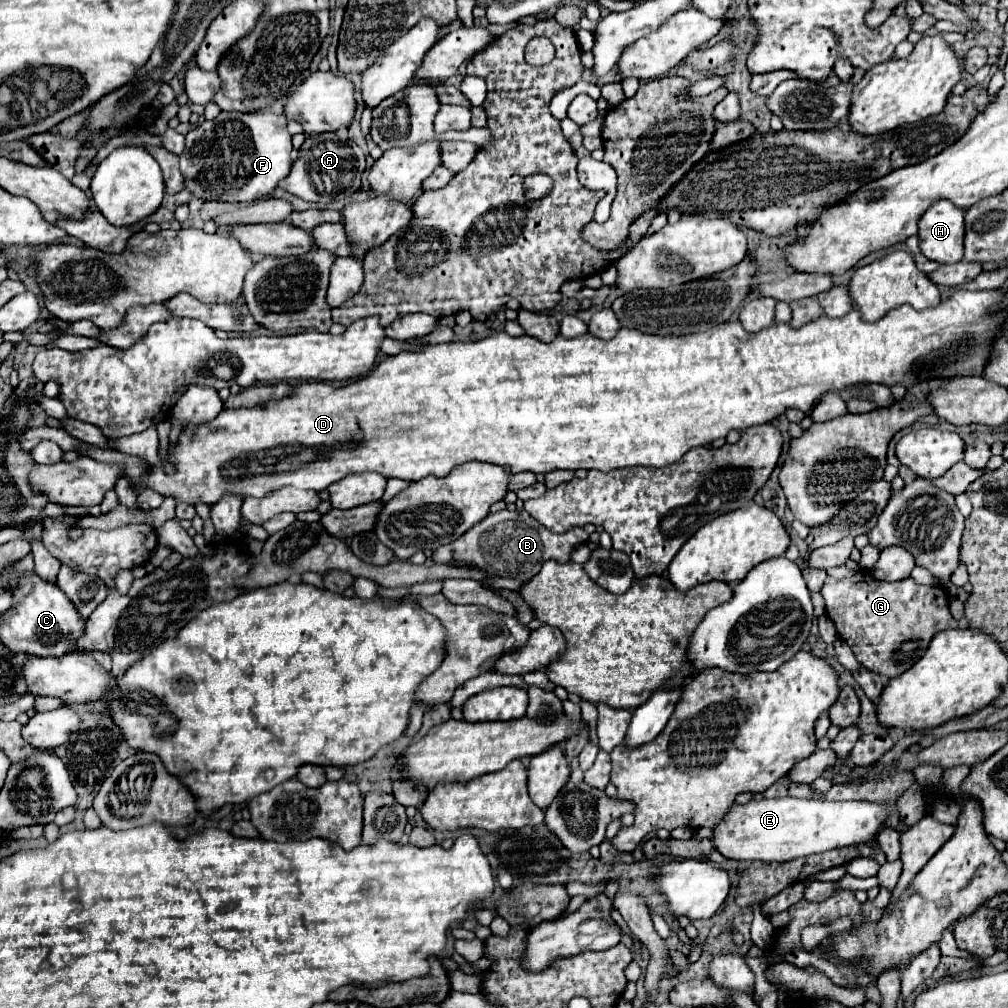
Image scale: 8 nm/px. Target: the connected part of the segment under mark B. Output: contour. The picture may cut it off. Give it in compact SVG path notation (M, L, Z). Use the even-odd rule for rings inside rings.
M524 509L520 511L500 511L490 513L482 519L474 529L466 531L456 541L434 549L434 563L450 563L450 561L466 561L496 577L514 577L520 581L532 579L546 561L554 559L558 563L568 563L572 549L588 539L588 533L582 527L572 527L564 533L552 533L536 519L532 519Z

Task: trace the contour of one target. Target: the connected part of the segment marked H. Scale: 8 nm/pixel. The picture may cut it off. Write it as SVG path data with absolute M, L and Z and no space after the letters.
M938 201L918 225L920 249L930 261L950 265L964 257L964 209L950 201Z

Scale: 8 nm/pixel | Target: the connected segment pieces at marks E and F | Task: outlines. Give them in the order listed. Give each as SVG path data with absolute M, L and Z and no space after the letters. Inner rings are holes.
M822 797L752 799L746 805L730 807L730 813L714 827L714 845L728 859L782 863L836 847L872 841L886 823L888 813L888 803L872 801L828 801Z
M222 111L216 119L200 123L186 135L186 147L180 153L180 171L184 175L184 187L194 197L206 201L230 201L252 203L268 197L278 183L288 177L292 167L292 135L286 129L286 117L278 113L230 113Z

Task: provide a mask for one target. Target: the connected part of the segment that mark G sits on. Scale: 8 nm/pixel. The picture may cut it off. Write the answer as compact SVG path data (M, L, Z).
M868 575L858 583L828 577L820 593L826 601L826 615L832 619L838 635L850 645L862 667L886 679L894 679L908 671L924 655L938 631L958 627L958 621L950 615L948 593L944 587L918 585L912 577L902 581L880 581Z

